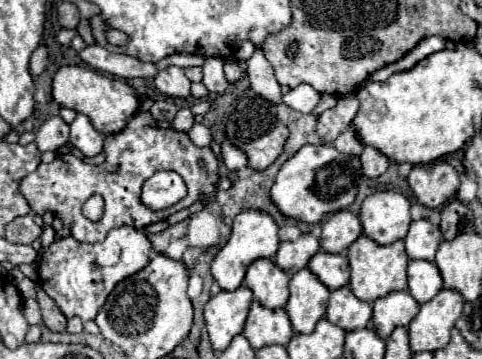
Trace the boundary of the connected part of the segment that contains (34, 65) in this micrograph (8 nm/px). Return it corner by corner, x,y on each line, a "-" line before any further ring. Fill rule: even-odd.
39,46
33,54
31,54
31,60
29,60
29,70
33,76
39,76
43,70
45,70
45,64
47,64
47,48
45,46

